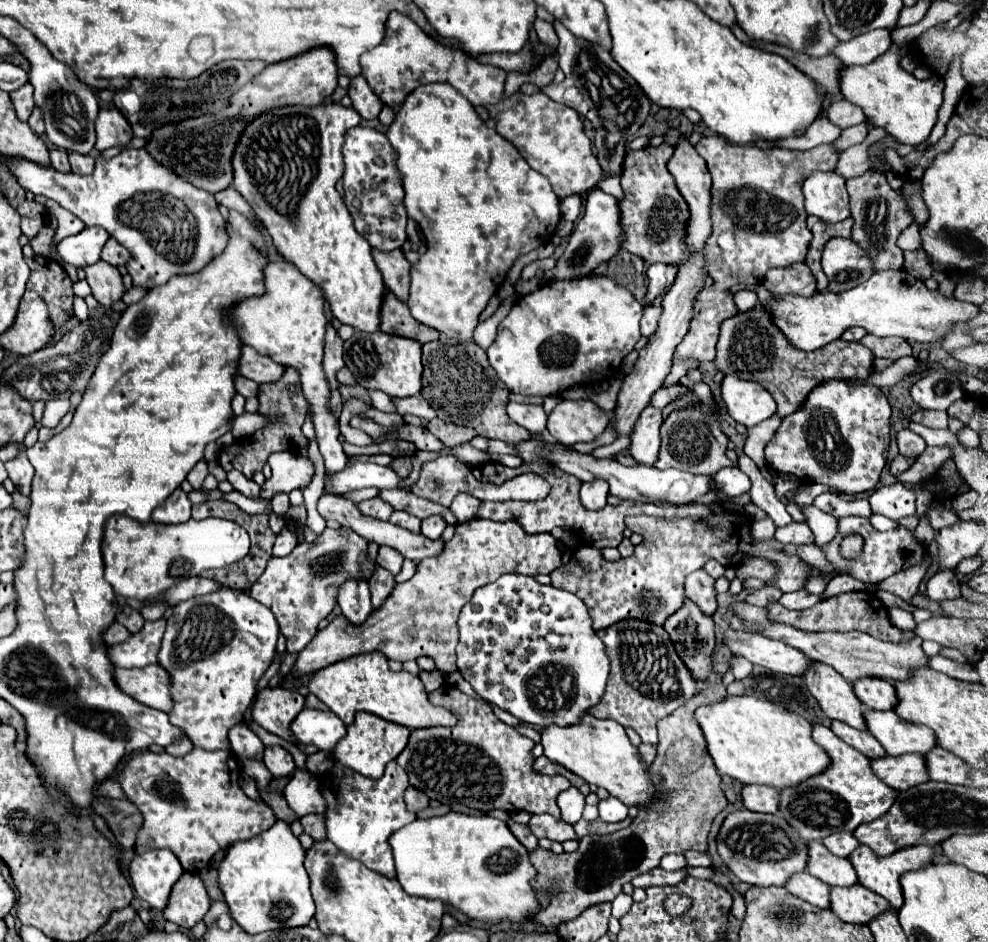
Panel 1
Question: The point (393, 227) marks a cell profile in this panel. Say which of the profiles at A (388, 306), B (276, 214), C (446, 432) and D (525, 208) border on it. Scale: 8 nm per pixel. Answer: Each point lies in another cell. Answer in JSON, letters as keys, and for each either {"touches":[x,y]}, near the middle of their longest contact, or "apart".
{"A":"apart","B":{"touches":[354,223]},"C":"apart","D":{"touches":[398,173]}}

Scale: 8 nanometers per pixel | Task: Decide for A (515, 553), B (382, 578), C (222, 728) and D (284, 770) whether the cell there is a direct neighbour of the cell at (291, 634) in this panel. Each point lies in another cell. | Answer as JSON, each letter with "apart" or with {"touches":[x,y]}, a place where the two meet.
{"A":{"touches":[308,642]},"B":{"touches":[372,571]},"C":{"touches":[267,608]},"D":"apart"}

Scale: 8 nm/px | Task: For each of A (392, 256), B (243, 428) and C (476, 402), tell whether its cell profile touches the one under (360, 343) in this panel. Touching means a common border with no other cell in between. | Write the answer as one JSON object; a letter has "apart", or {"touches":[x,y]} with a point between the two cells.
{"A":"apart","B":"apart","C":{"touches":[422,368]}}

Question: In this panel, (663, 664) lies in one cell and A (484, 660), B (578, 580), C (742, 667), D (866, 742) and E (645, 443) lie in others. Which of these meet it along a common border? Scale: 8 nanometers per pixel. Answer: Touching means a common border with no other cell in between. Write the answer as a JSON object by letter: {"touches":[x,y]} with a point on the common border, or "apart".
{"A":{"touches":[608,672]},"B":{"touches":[631,617]},"C":"apart","D":"apart","E":"apart"}

